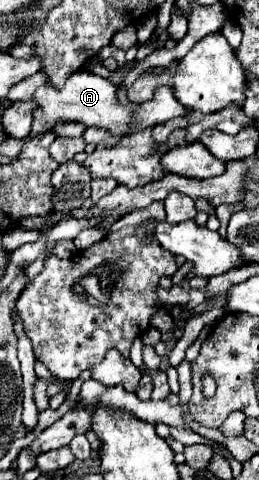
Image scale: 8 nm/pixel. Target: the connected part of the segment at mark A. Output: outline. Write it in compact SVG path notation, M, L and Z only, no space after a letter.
M76 71L66 79L66 85L62 89L56 89L54 85L42 85L34 91L32 103L34 107L34 125L32 125L32 133L30 135L38 135L44 133L48 129L54 129L56 123L60 121L82 121L86 127L102 127L106 131L110 131L112 135L126 135L132 133L134 129L146 129L146 127L154 127L160 125L168 119L174 117L182 117L186 111L186 107L182 103L178 103L178 99L174 97L170 87L160 87L154 93L154 99L142 105L130 103L128 107L120 105L114 99L116 93L116 85L110 79L102 79L94 73L88 71Z

